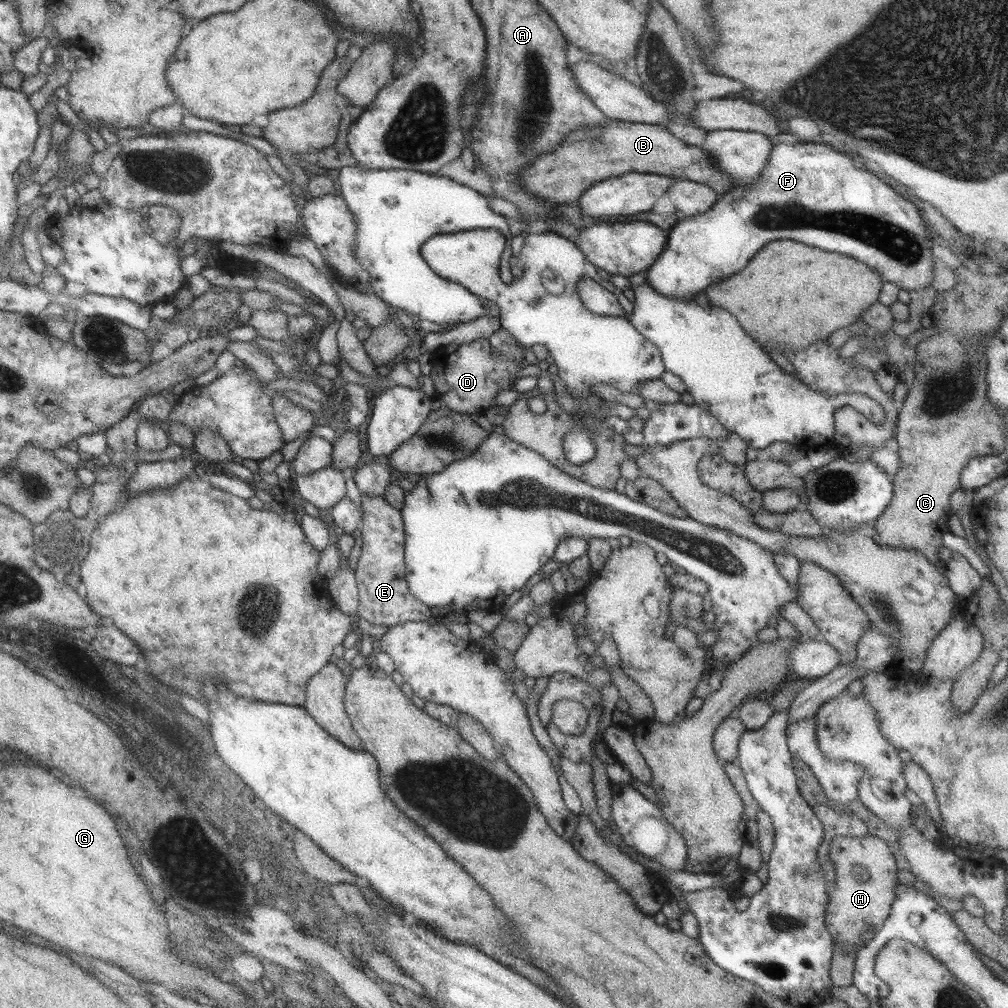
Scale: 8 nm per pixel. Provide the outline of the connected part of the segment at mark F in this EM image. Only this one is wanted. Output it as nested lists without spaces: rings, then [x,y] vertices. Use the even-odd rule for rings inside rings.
[[[797,140],[791,144],[781,142],[771,147],[769,159],[755,182],[731,187],[727,193],[719,195],[709,210],[695,213],[671,226],[665,248],[644,272],[645,283],[656,294],[691,299],[699,290],[739,272],[765,244],[787,239],[827,252],[841,252],[877,271],[884,281],[906,291],[917,290],[930,286],[933,278],[934,261],[926,226],[909,200],[901,198],[887,186],[887,182],[873,176],[867,168],[855,168],[854,162],[845,154],[823,144]]]

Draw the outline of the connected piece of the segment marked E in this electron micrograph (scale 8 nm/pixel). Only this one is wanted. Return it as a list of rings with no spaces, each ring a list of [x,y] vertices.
[[[382,495],[360,496],[363,514],[361,519],[361,540],[362,548],[354,569],[354,577],[357,585],[358,604],[356,616],[363,618],[369,624],[375,626],[395,626],[404,622],[421,622],[429,618],[429,607],[420,603],[414,596],[411,596],[407,582],[405,582],[404,564],[404,525],[399,509],[392,507],[385,501]]]

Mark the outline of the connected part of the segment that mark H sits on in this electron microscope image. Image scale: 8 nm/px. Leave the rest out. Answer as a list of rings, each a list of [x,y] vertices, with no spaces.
[[[873,835],[862,837],[835,836],[829,842],[829,858],[835,868],[835,880],[833,887],[828,890],[829,900],[825,909],[825,927],[831,935],[832,945],[839,947],[841,951],[853,949],[855,941],[859,941],[859,935],[867,931],[869,927],[877,928],[883,924],[891,908],[892,900],[895,900],[895,886],[898,886],[896,876],[896,863],[890,848],[884,840]]]

